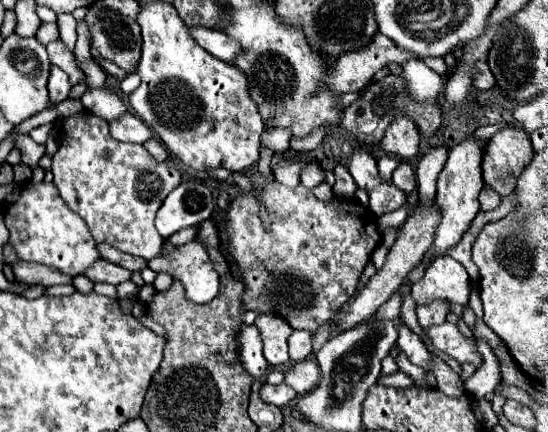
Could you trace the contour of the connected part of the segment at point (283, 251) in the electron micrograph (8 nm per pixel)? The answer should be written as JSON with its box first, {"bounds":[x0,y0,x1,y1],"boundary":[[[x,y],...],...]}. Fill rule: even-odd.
{"bounds":[227,184,381,332],"boundary":[[[265,184],[257,194],[243,194],[235,198],[227,212],[227,234],[229,234],[229,254],[235,258],[243,282],[247,286],[243,302],[249,310],[277,312],[293,328],[315,332],[325,326],[337,310],[351,298],[357,288],[359,276],[367,266],[373,250],[379,246],[381,236],[375,226],[373,214],[363,208],[357,200],[341,200],[335,198],[331,202],[321,202],[313,196],[305,186],[287,188],[283,184]],[[259,200],[263,200],[265,208],[271,216],[271,230],[265,230],[259,218]]]}

